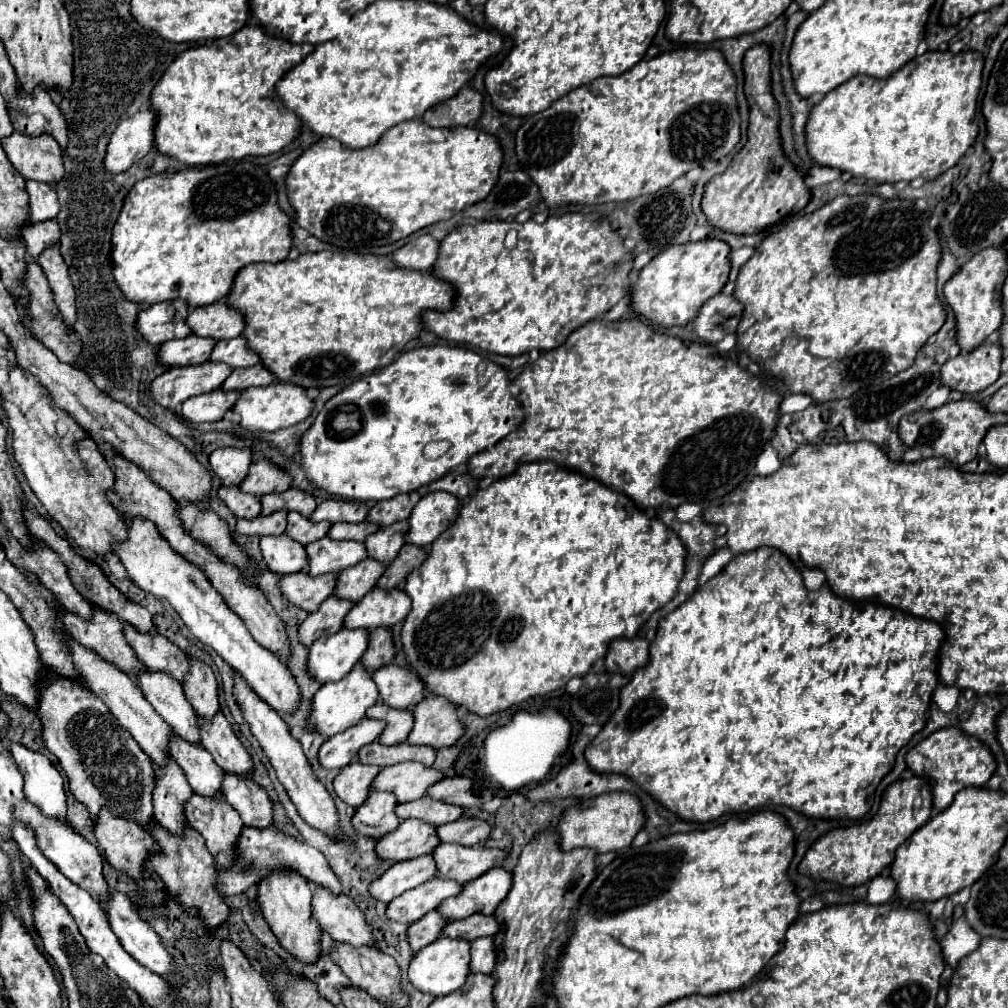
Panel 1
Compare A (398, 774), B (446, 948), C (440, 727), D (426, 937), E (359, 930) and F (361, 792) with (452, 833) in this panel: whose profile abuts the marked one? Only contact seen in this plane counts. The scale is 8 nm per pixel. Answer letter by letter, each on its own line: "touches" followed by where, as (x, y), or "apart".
A: apart
B: apart
C: apart
D: apart
E: apart
F: apart

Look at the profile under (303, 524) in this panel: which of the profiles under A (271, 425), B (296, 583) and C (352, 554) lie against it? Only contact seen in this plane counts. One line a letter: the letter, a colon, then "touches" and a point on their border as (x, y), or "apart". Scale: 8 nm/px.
A: apart
B: apart
C: touches (314, 540)

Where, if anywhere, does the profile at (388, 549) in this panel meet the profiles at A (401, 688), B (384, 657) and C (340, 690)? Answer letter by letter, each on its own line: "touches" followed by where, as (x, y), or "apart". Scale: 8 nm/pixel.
A: apart
B: apart
C: apart

